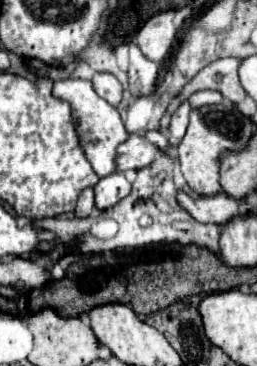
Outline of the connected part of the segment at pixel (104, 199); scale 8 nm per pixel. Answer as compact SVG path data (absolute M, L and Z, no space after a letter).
M114 173L112 177L104 177L94 187L96 193L96 207L98 209L110 209L118 201L122 201L130 193L130 183L122 173Z

